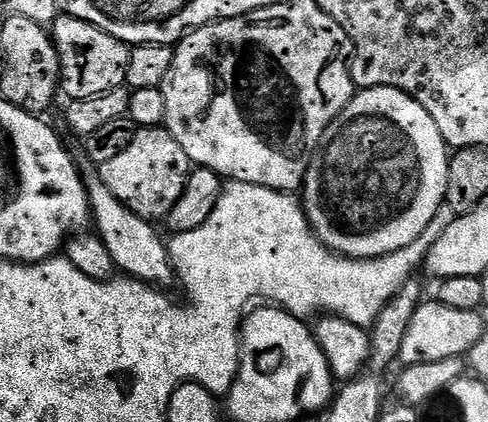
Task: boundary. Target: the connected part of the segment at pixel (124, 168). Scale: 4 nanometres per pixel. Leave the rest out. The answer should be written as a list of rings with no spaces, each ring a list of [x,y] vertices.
[[[138,128],[132,144],[109,162],[99,165],[96,173],[120,204],[147,222],[158,224],[170,215],[172,208],[176,208],[180,196],[184,196],[192,163],[184,148],[176,144],[165,128]]]

